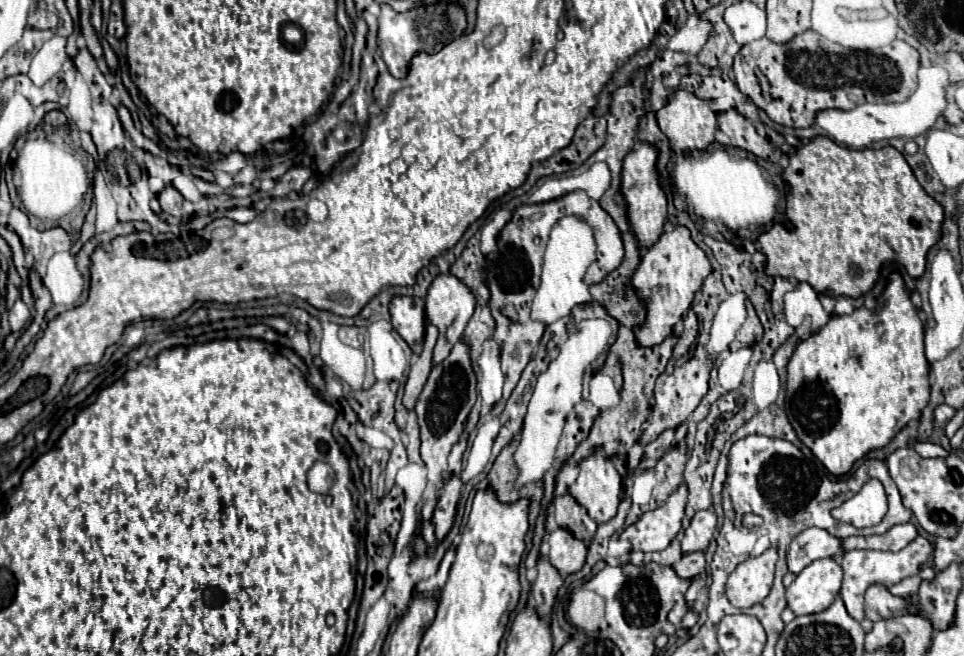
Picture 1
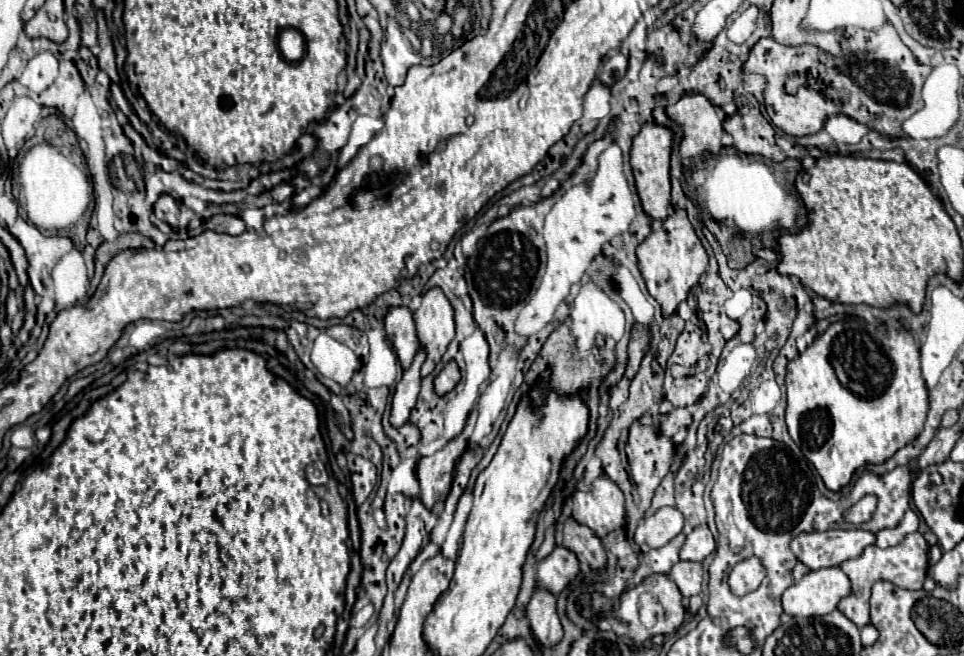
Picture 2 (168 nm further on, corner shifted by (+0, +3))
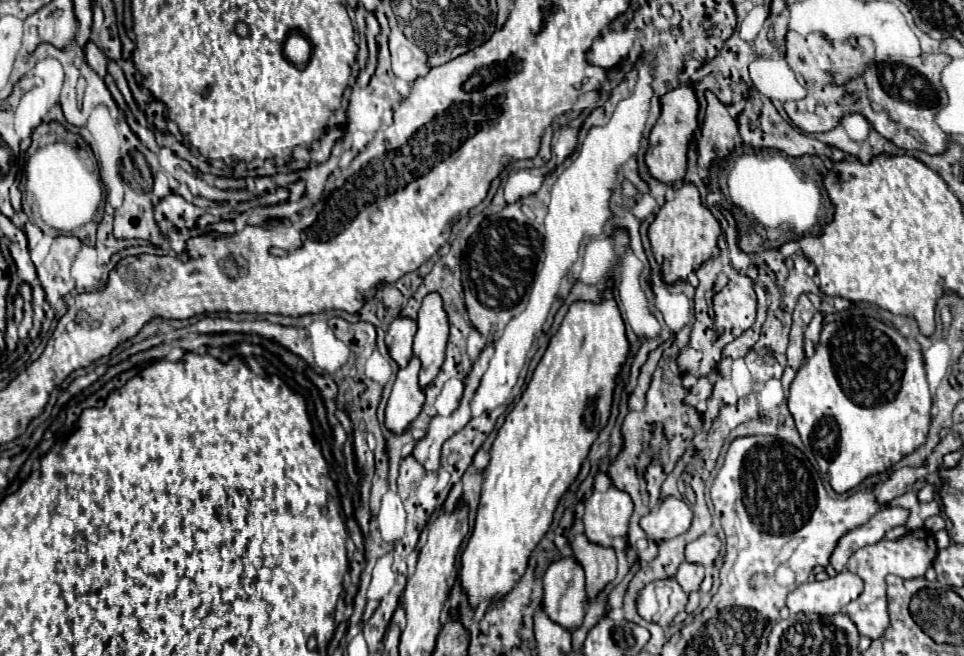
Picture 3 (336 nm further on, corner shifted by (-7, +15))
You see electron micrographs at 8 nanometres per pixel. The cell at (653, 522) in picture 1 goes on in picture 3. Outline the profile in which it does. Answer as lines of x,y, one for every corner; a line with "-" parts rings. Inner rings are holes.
665,497
649,515
641,519
641,529
649,539
661,541
685,533
691,525
693,513
683,499

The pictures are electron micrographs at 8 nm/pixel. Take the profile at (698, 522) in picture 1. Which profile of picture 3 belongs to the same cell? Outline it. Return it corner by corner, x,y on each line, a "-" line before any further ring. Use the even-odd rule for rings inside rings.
703,533
685,547
685,557
691,563
701,563
705,567
711,567
719,549
721,549
719,537
713,533

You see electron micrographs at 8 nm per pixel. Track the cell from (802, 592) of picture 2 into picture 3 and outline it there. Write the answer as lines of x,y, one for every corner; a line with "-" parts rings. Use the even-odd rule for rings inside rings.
841,571
835,577
825,581
807,581
799,585
787,597
787,607
793,613
817,613
817,615
833,615
845,609
845,605
863,589
861,577
851,571

